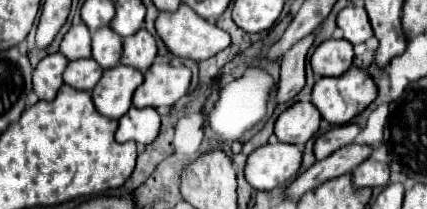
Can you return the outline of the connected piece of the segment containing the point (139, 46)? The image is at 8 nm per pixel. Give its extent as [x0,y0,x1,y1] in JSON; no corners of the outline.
[121,28,157,72]

